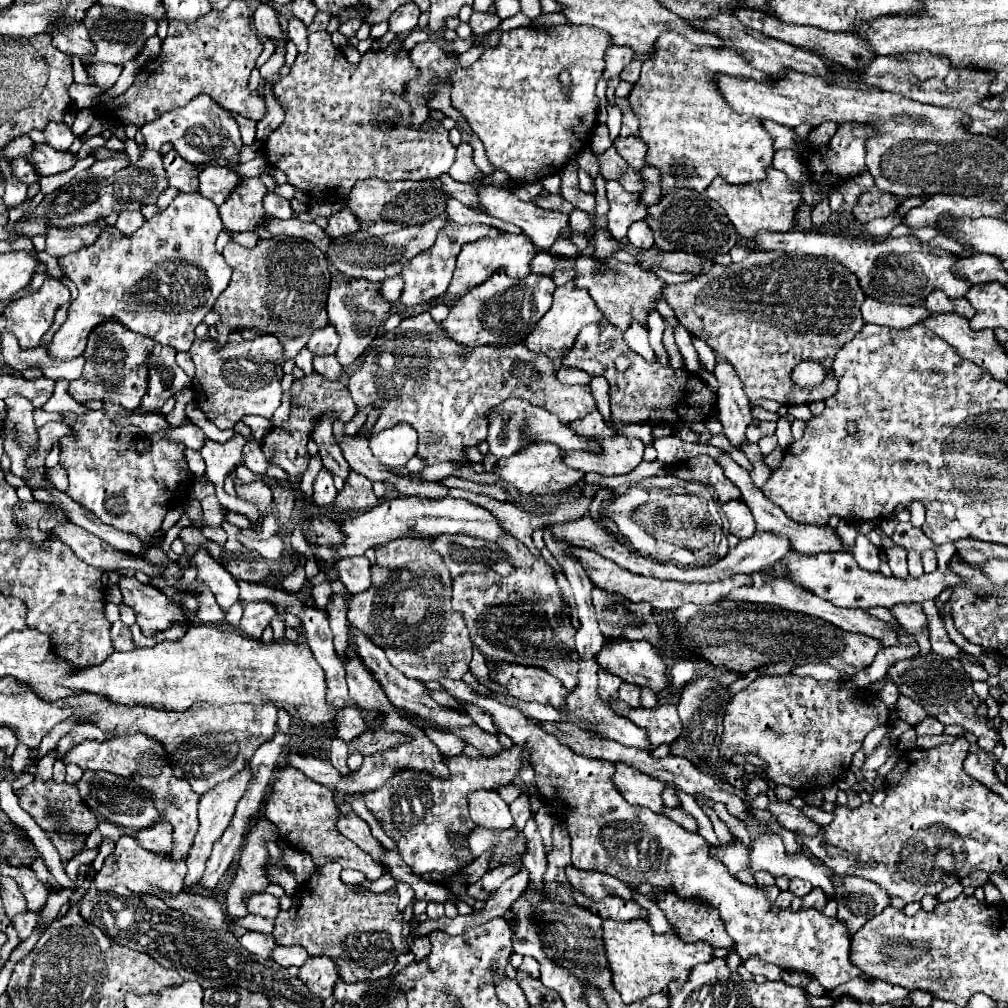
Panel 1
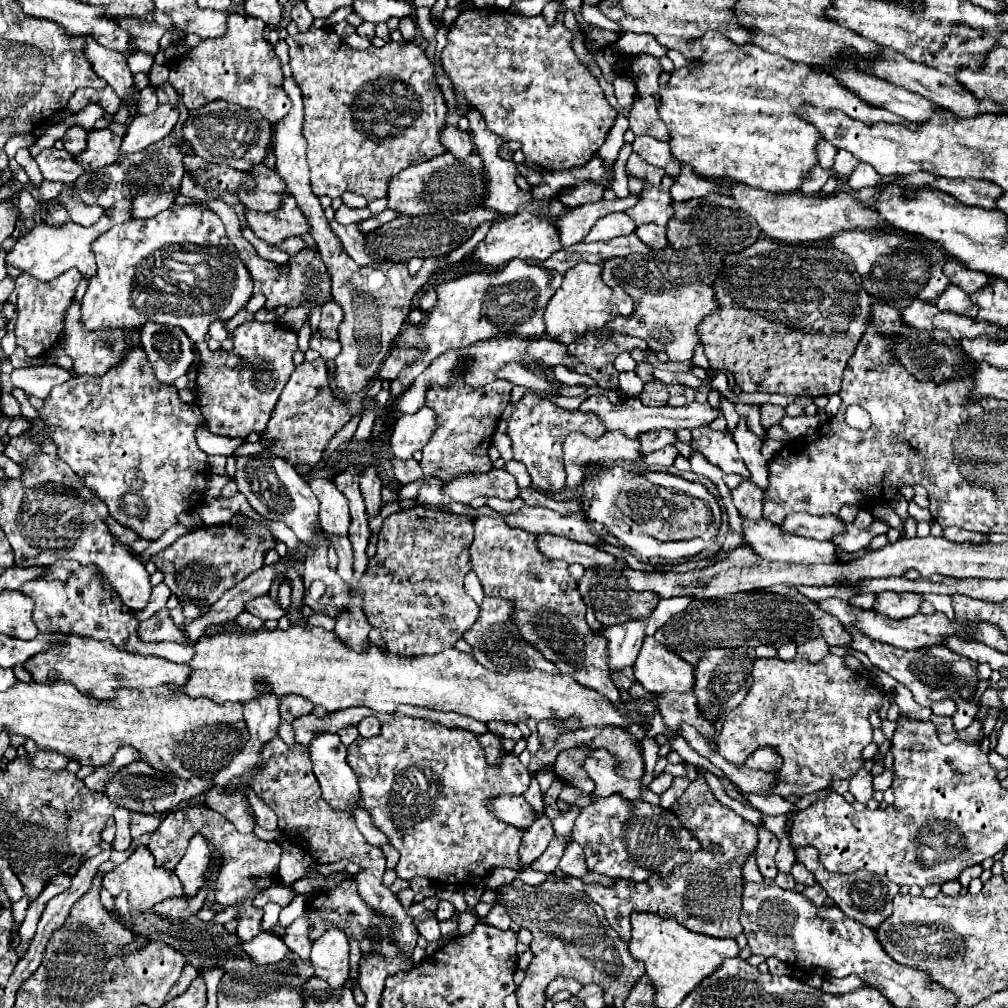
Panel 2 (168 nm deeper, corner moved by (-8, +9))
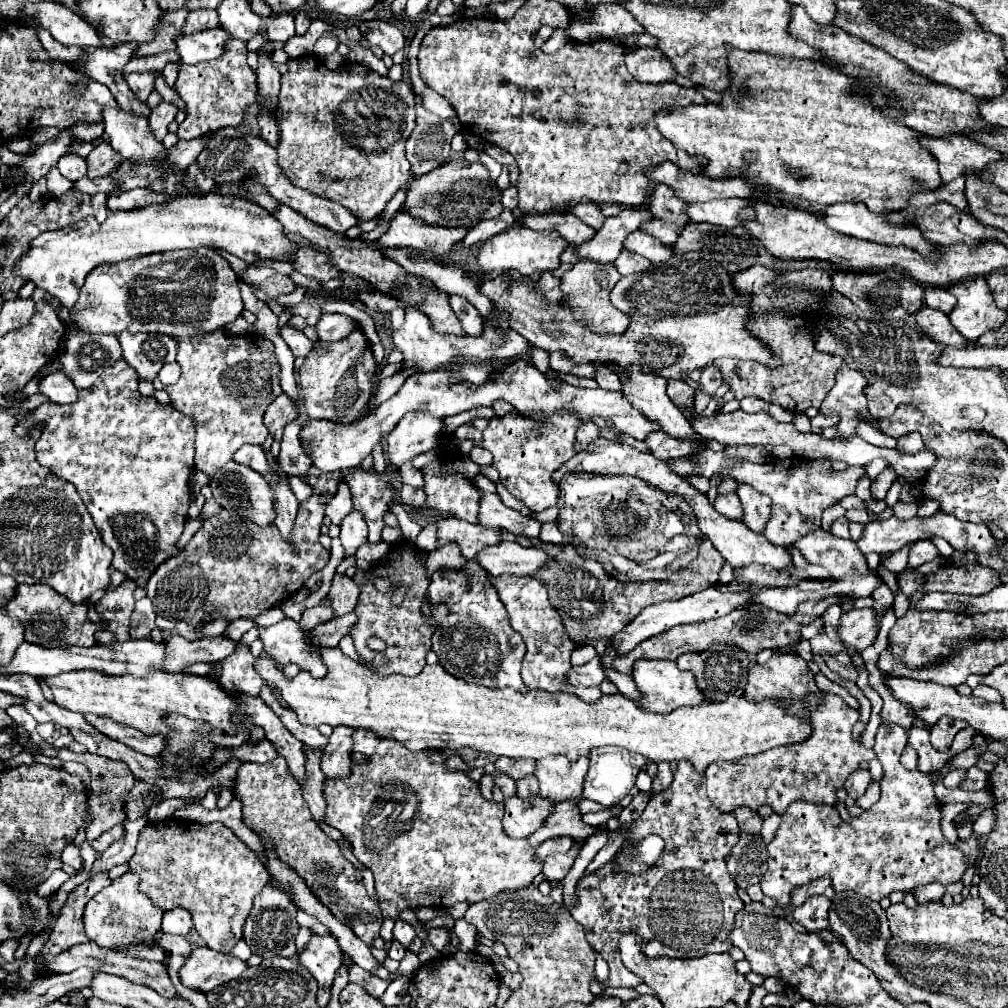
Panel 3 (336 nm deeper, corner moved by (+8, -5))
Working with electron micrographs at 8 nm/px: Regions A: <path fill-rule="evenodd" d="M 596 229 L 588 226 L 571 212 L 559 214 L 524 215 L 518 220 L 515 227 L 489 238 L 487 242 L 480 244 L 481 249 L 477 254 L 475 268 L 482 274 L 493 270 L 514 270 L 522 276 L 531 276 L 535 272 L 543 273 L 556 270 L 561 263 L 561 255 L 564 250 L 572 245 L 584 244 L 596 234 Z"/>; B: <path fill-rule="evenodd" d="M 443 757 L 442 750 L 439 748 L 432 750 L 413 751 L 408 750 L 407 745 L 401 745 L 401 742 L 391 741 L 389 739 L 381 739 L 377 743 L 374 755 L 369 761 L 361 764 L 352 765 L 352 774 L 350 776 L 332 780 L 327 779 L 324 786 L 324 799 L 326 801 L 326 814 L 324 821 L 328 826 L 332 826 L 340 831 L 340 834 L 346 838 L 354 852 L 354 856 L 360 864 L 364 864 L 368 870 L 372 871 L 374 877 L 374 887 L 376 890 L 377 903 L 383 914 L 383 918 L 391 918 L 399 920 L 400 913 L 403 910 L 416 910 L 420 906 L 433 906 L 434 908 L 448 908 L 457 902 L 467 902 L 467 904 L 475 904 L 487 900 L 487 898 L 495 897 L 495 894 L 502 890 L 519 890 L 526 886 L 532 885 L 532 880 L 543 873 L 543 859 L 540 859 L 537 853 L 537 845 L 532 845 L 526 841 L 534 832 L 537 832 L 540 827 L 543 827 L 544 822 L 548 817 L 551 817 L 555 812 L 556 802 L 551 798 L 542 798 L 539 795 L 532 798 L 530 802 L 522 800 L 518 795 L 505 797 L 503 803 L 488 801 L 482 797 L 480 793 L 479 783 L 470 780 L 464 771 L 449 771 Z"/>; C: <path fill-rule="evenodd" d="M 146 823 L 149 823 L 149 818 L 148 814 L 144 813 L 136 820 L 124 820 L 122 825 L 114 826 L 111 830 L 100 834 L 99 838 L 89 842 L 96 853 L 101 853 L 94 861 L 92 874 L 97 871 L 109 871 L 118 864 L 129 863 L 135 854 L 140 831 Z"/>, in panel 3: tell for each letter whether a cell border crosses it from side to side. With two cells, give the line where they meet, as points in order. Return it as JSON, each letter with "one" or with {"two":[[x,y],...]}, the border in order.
{"A":{"two":[[518,224],[537,230],[553,229],[569,243]]},"B":{"two":[[503,803],[501,825],[504,832],[510,837],[525,840]]},"C":{"two":[[121,825],[123,835],[101,853]]}}

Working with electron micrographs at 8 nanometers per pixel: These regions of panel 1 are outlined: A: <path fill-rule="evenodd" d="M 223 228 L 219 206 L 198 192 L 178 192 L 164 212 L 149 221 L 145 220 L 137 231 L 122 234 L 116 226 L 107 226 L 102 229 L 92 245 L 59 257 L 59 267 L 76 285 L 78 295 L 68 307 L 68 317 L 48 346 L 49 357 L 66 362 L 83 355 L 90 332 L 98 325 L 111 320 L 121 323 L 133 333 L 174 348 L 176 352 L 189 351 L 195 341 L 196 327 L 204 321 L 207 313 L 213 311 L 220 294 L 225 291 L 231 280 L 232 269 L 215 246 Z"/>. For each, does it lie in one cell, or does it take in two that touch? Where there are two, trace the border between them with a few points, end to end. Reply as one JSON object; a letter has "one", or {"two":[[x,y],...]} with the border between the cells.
{"A":"one"}

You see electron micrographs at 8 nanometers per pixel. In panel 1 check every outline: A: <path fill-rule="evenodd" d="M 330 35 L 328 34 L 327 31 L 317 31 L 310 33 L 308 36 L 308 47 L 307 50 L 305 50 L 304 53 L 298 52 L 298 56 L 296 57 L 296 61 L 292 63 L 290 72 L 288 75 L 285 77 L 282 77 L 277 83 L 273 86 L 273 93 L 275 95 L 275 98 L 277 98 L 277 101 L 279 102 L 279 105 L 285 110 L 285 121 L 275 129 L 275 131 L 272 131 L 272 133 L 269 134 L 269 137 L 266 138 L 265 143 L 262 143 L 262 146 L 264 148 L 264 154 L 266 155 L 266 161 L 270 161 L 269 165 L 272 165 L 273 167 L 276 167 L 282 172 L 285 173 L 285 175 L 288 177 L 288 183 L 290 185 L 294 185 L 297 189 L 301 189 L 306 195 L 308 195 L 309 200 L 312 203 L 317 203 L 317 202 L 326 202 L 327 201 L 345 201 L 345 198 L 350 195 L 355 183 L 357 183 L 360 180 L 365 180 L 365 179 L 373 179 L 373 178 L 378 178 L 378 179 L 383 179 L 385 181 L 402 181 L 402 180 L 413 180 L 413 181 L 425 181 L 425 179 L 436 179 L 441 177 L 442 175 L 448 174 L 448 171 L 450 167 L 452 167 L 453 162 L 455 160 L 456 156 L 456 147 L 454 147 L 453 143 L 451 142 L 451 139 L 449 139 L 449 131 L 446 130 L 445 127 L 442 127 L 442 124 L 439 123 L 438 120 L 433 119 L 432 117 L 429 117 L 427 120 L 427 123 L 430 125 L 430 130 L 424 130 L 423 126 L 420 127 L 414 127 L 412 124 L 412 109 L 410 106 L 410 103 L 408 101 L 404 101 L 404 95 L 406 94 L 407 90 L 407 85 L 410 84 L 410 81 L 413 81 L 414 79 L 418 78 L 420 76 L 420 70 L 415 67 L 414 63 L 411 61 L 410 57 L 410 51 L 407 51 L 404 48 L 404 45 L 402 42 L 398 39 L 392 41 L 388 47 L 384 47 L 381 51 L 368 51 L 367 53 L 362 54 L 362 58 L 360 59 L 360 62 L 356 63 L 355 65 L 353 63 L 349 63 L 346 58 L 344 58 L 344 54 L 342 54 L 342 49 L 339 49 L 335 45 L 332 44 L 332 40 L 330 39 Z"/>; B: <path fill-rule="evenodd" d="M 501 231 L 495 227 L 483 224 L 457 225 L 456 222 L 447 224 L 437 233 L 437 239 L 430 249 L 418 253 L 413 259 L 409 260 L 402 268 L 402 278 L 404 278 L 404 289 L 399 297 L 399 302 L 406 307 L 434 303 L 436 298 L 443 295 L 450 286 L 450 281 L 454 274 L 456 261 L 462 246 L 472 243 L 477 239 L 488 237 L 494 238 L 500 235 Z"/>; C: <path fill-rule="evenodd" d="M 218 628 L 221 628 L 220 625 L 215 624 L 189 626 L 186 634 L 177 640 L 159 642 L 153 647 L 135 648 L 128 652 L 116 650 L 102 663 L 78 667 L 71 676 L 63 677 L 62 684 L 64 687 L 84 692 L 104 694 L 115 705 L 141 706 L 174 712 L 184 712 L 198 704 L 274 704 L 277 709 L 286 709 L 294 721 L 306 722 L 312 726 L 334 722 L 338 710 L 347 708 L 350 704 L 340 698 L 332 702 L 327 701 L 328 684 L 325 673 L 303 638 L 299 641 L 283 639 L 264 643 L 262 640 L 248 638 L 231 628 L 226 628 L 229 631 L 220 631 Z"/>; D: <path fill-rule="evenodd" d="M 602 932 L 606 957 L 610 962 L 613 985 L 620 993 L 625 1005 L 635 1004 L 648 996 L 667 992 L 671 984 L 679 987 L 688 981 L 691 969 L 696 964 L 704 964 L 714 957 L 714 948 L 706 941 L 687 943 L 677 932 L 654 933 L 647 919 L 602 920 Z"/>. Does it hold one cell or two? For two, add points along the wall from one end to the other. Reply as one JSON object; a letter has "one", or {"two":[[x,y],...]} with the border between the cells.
{"A":"one","B":"one","C":"one","D":"one"}

